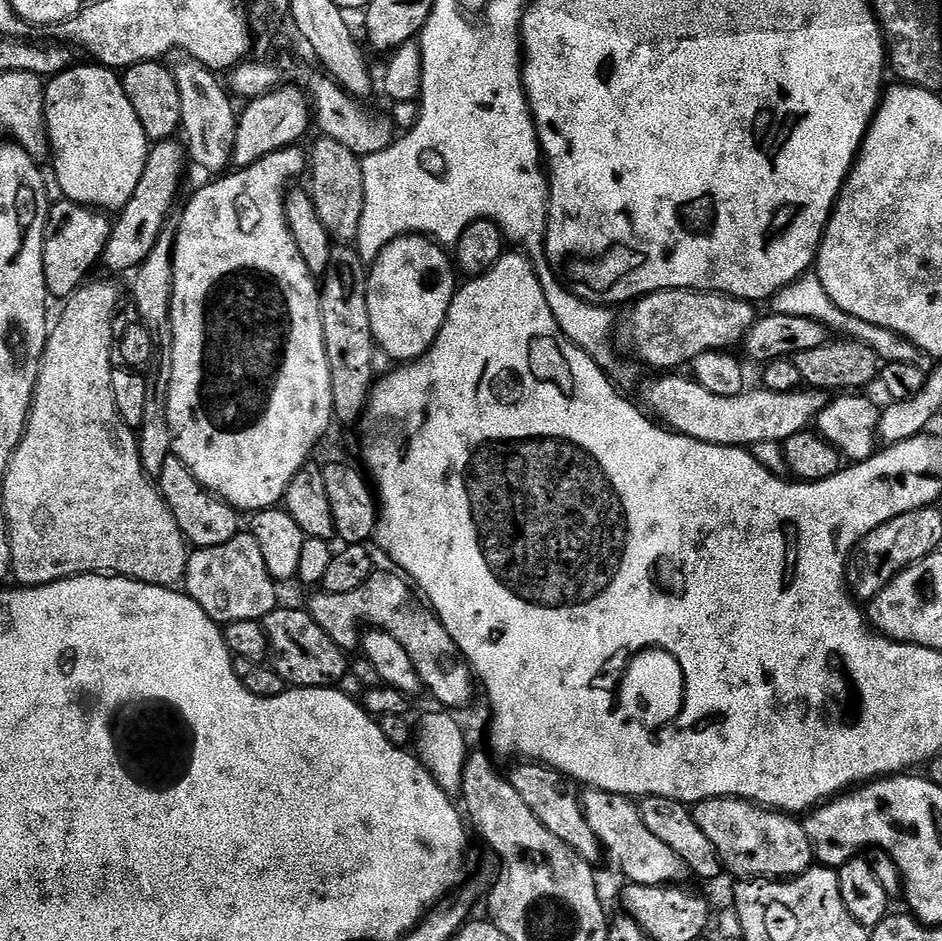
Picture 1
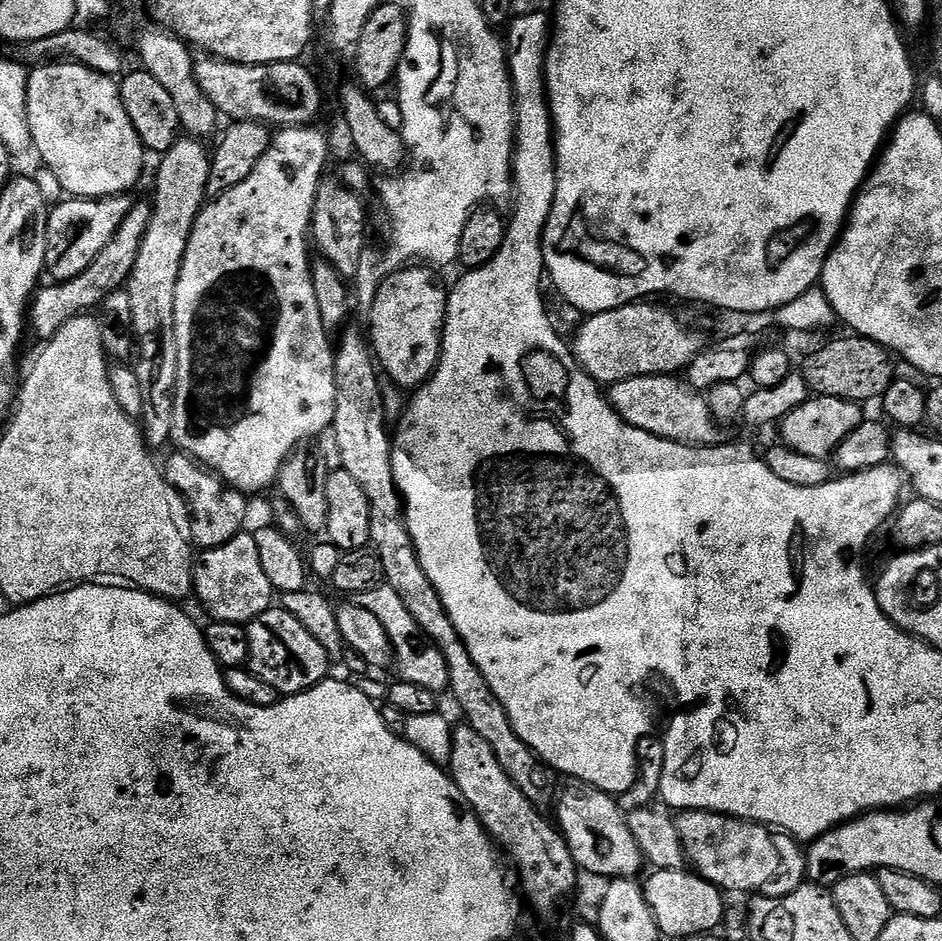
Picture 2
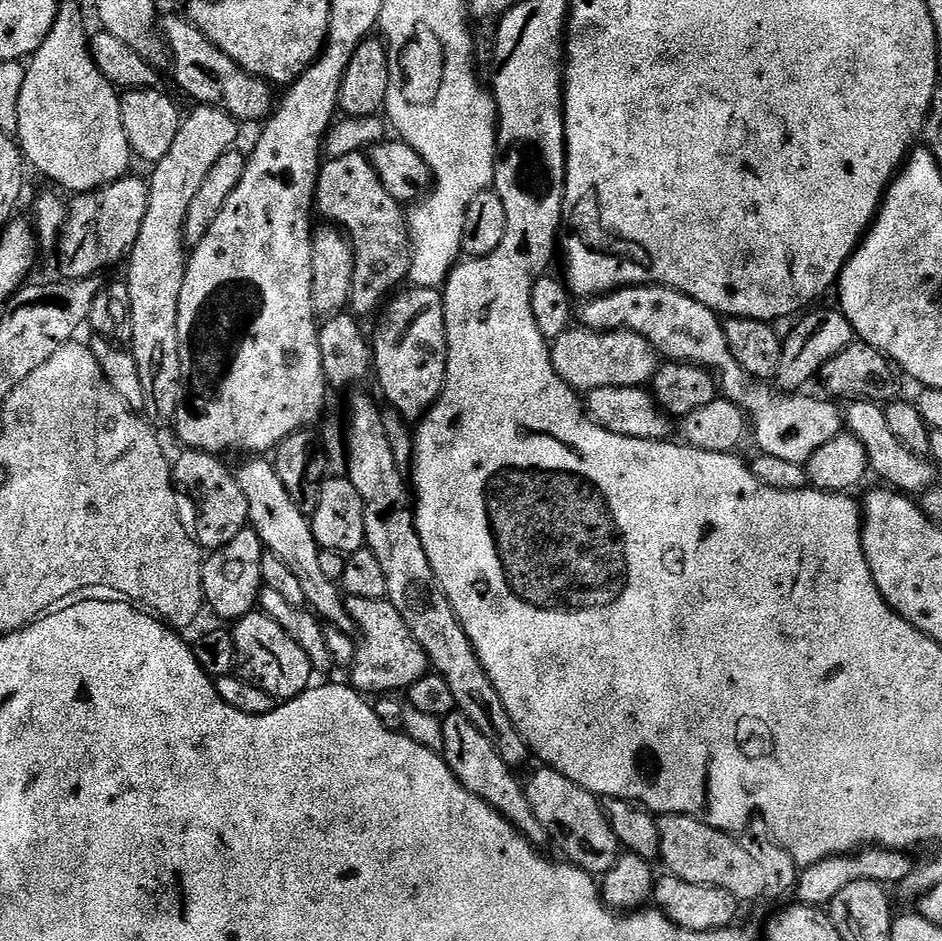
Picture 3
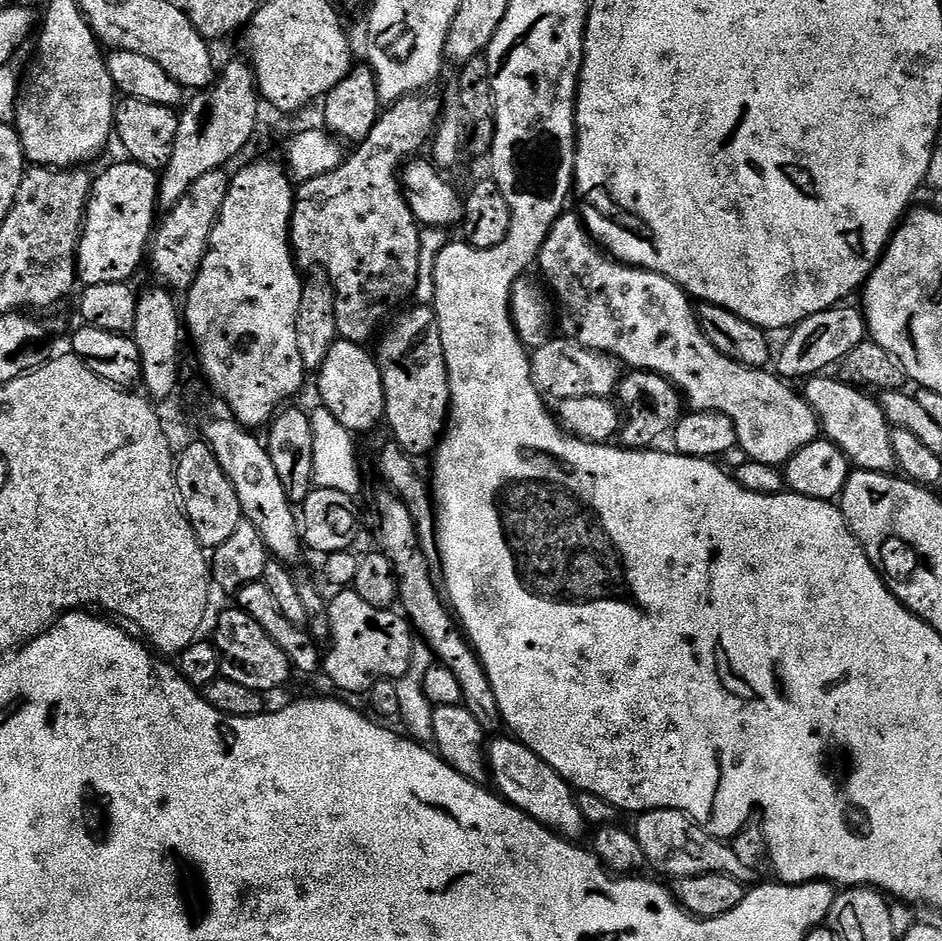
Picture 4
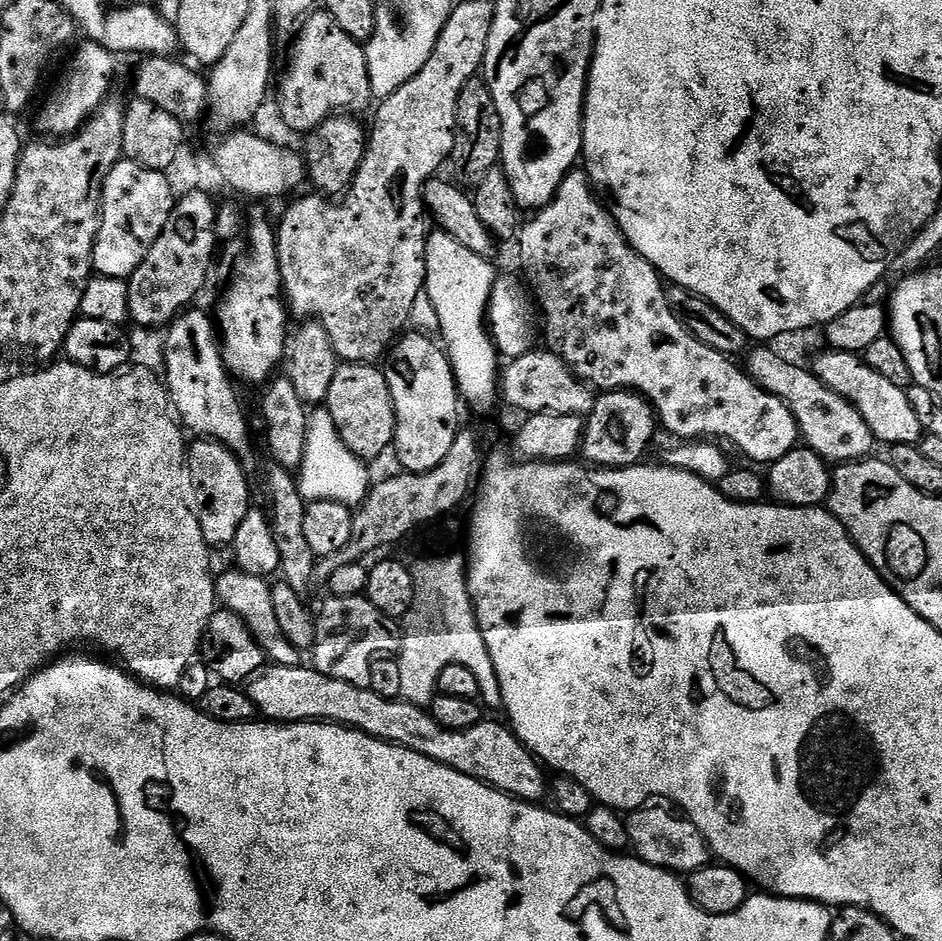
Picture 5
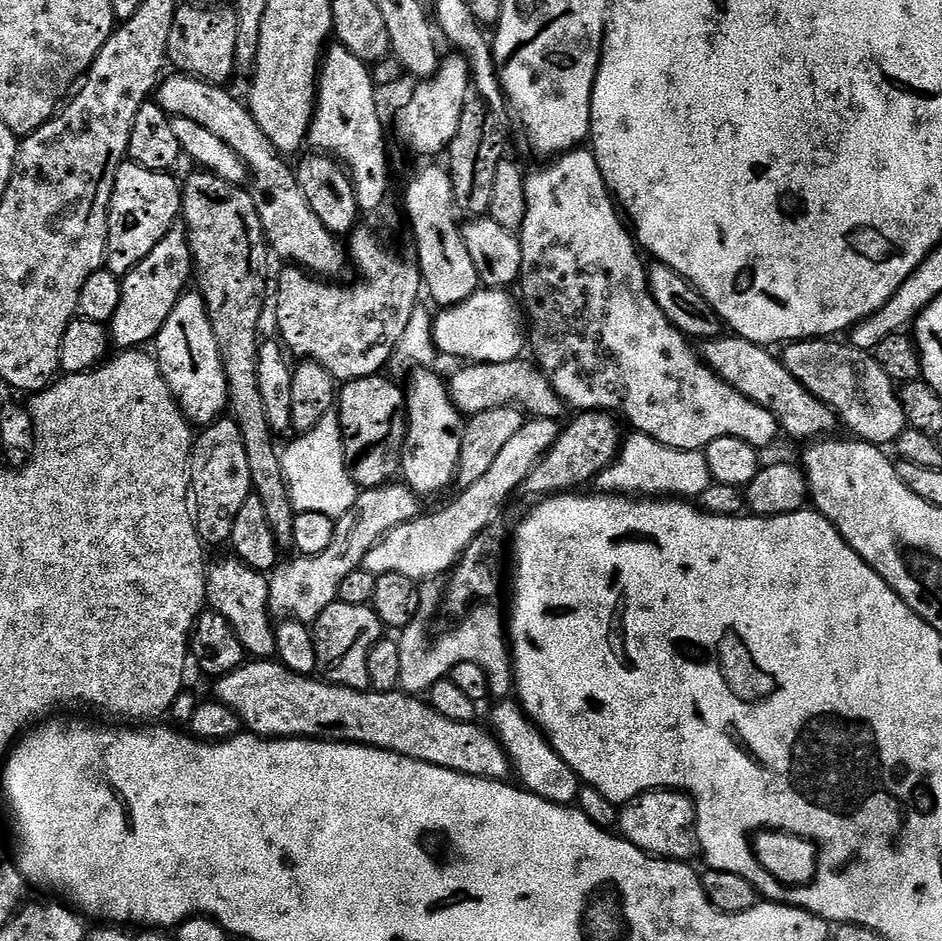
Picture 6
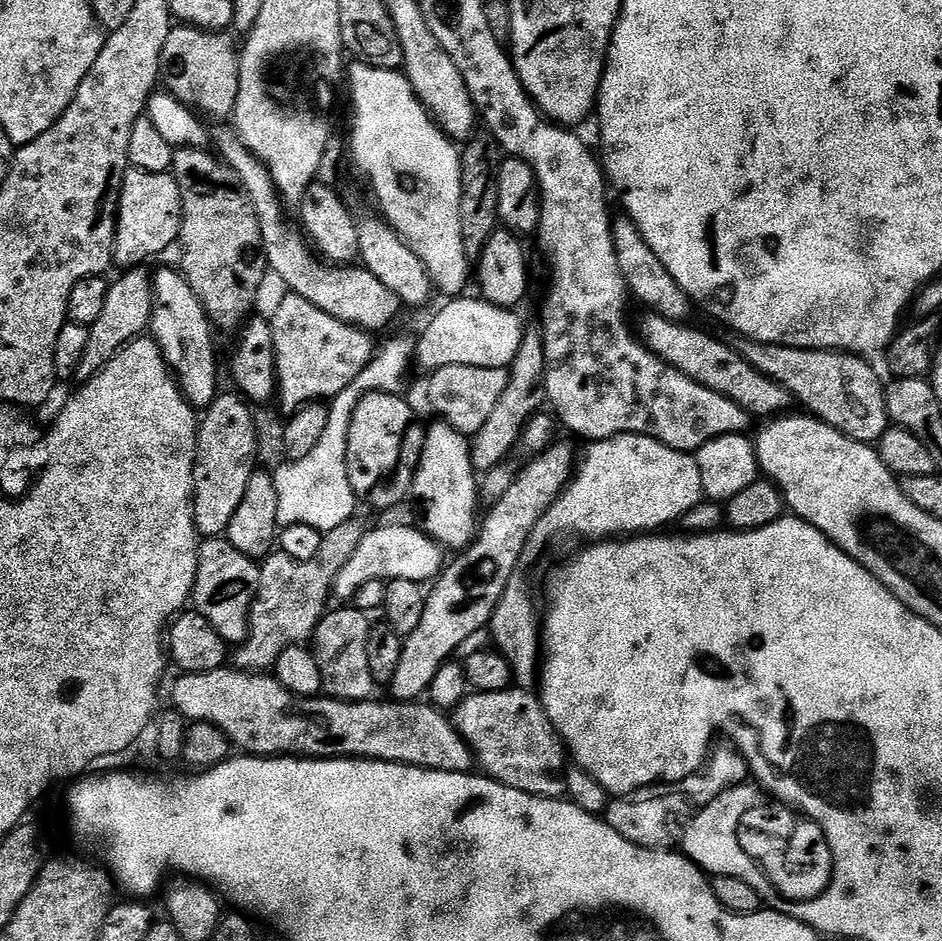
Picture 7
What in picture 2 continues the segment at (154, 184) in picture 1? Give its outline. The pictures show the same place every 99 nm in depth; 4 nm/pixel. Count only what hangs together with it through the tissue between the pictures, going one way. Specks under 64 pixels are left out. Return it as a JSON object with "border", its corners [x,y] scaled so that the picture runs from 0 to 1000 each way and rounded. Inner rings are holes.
{"border":[[[141,216],[138,227],[134,227],[121,253],[113,257],[108,270],[104,270],[104,274],[100,274],[100,278],[96,278],[96,283],[91,283],[91,287],[87,287],[83,295],[52,301],[52,306],[44,305],[35,313],[28,332],[28,340],[32,345],[32,353],[35,353],[42,363],[54,361],[57,355],[62,355],[62,351],[66,351],[66,346],[70,346],[70,342],[74,342],[74,338],[105,328],[118,310],[124,310],[126,306],[135,303],[142,287],[142,278],[146,278],[146,266],[151,261],[151,253],[155,249],[160,226],[160,216]]]}

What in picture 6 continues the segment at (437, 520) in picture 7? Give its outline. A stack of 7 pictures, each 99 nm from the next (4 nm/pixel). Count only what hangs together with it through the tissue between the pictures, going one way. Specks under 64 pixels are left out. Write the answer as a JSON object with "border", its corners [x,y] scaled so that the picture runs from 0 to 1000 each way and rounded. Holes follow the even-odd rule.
{"border":[[[443,390],[431,407],[433,459],[425,482],[425,502],[428,513],[447,529],[463,527],[470,519],[481,518],[495,450],[494,443],[480,429],[472,401],[470,404],[464,395]]]}

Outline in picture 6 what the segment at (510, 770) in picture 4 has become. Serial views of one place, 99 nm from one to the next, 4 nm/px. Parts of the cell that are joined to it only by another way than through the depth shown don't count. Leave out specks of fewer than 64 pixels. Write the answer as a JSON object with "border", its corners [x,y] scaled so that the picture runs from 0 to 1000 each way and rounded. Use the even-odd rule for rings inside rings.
{"border":[[[269,700],[266,704],[260,704],[251,710],[247,714],[241,714],[236,719],[228,724],[229,740],[228,743],[235,748],[239,748],[244,755],[248,755],[248,759],[253,759],[256,770],[266,781],[279,782],[281,784],[330,784],[333,786],[351,786],[362,791],[387,791],[390,795],[408,795],[412,799],[421,799],[428,803],[434,803],[441,808],[447,808],[453,812],[460,812],[466,816],[473,818],[482,818],[489,820],[496,825],[503,827],[513,827],[513,829],[534,829],[538,830],[541,825],[541,813],[539,811],[539,803],[536,801],[535,796],[531,794],[531,787],[527,785],[525,781],[517,773],[508,774],[508,768],[498,767],[492,769],[490,767],[482,767],[478,763],[473,763],[469,759],[465,759],[465,755],[461,755],[458,748],[451,746],[445,739],[433,739],[433,736],[421,733],[418,735],[397,735],[389,734],[381,735],[375,731],[368,731],[362,727],[349,727],[343,721],[328,721],[326,718],[317,718],[303,710],[300,706],[294,704],[292,700],[287,701],[273,701]]]}

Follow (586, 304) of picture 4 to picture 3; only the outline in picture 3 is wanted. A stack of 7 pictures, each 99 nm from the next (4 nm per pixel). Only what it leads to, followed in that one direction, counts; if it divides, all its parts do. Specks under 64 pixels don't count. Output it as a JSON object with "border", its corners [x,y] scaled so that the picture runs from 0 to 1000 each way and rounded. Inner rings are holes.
{"border":[[[668,304],[621,318],[619,323],[620,328],[616,332],[617,338],[620,339],[617,340],[619,348],[630,349],[633,352],[649,352],[655,349],[675,352],[692,365],[692,369],[702,379],[713,385],[728,383],[736,387],[744,387],[758,396],[766,421],[781,429],[796,447],[796,459],[797,462],[798,459],[803,462],[804,477],[807,480],[822,482],[824,487],[856,491],[864,482],[864,478],[868,478],[868,474],[881,470],[881,465],[885,465],[897,454],[897,443],[893,435],[891,438],[883,430],[886,428],[882,424],[865,425],[862,421],[854,421],[858,419],[833,419],[818,407],[799,404],[796,397],[792,397],[792,393],[788,393],[788,389],[783,389],[779,376],[775,376],[765,337],[726,310],[704,304]]]}

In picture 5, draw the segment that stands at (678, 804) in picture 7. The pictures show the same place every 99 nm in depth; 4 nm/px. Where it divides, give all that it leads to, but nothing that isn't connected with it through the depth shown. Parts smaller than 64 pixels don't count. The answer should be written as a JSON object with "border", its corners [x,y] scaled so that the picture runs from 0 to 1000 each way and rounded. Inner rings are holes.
{"border":[[[712,858],[676,859],[675,862],[666,864],[665,875],[670,904],[690,920],[706,922],[708,927],[719,929],[734,929],[743,922],[753,921],[754,902],[749,891],[735,871],[725,865],[719,865]]]}

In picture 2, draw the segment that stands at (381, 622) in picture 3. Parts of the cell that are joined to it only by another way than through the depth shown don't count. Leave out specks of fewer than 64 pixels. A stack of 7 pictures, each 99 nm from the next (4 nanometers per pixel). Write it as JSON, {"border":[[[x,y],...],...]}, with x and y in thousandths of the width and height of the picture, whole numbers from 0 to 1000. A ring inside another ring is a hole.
{"border":[[[402,621],[397,627],[385,629],[376,634],[376,641],[393,648],[401,661],[406,661],[406,670],[416,683],[416,695],[419,709],[425,709],[424,717],[431,725],[439,725],[439,729],[452,729],[452,733],[464,738],[470,736],[476,730],[476,709],[473,699],[469,699],[469,691],[459,684],[459,679],[452,675],[435,657],[435,648],[431,648],[431,640],[423,633],[423,627],[418,627],[411,621]]]}

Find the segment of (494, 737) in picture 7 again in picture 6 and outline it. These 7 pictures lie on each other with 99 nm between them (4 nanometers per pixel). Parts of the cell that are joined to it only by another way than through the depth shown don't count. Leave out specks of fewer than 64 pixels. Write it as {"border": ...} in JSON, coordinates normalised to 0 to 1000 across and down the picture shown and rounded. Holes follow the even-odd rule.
{"border":[[[544,746],[528,747],[528,752],[522,757],[521,777],[528,786],[531,787],[531,794],[535,796],[539,803],[539,811],[542,819],[552,824],[551,832],[555,834],[559,841],[566,842],[569,846],[575,847],[576,850],[583,850],[585,854],[597,854],[607,857],[613,853],[618,836],[618,830],[611,824],[609,818],[605,818],[605,814],[601,814],[601,810],[597,810],[597,806],[588,798],[582,789],[582,783],[573,777],[573,773],[565,766],[561,758],[552,751],[551,747]]]}

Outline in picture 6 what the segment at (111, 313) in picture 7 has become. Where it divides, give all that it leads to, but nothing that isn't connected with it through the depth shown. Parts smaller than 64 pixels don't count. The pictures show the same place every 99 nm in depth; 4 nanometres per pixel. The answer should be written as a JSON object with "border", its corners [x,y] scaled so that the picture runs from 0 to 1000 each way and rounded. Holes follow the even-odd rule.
{"border":[[[194,241],[183,242],[146,278],[142,287],[138,287],[127,300],[130,317],[125,321],[125,329],[121,329],[117,345],[117,361],[120,367],[124,366],[127,372],[144,372],[153,365],[165,362],[166,356],[172,351],[176,338],[185,329],[185,325],[190,321],[201,305],[201,300],[205,296],[206,286],[203,270],[203,261],[200,259],[200,249]]]}

